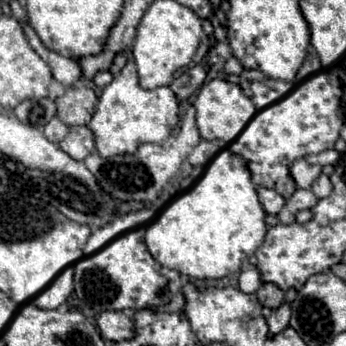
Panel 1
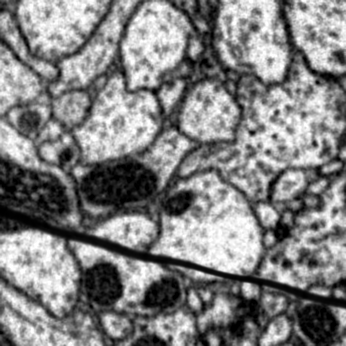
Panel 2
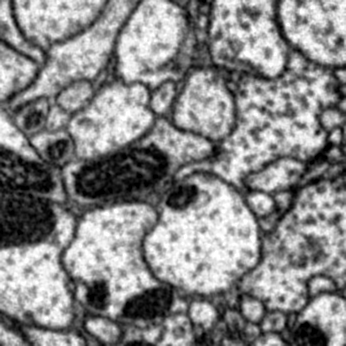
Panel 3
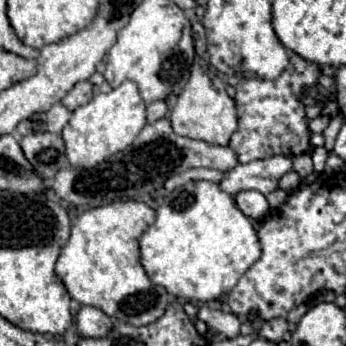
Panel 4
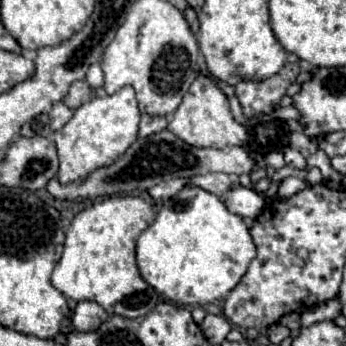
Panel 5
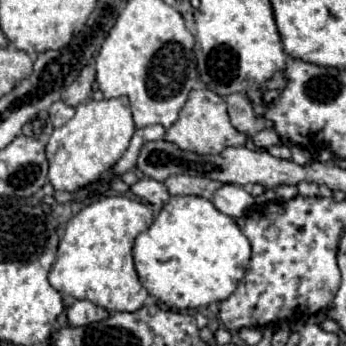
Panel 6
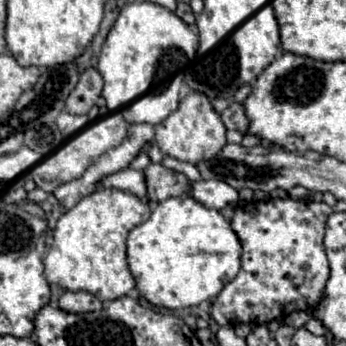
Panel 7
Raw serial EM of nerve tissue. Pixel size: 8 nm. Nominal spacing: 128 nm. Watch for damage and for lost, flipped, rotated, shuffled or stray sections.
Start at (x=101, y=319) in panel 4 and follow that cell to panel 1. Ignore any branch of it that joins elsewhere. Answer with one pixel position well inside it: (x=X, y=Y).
(x=114, y=325)

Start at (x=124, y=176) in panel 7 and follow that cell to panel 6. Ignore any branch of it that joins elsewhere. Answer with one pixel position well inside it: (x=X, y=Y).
(x=153, y=191)

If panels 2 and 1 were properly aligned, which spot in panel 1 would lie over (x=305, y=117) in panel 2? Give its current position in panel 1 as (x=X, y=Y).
(x=299, y=98)

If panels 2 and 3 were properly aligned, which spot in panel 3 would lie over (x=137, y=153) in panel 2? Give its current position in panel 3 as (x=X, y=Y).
(x=139, y=143)

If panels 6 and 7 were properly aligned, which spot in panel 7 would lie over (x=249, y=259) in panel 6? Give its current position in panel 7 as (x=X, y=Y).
(x=245, y=253)

